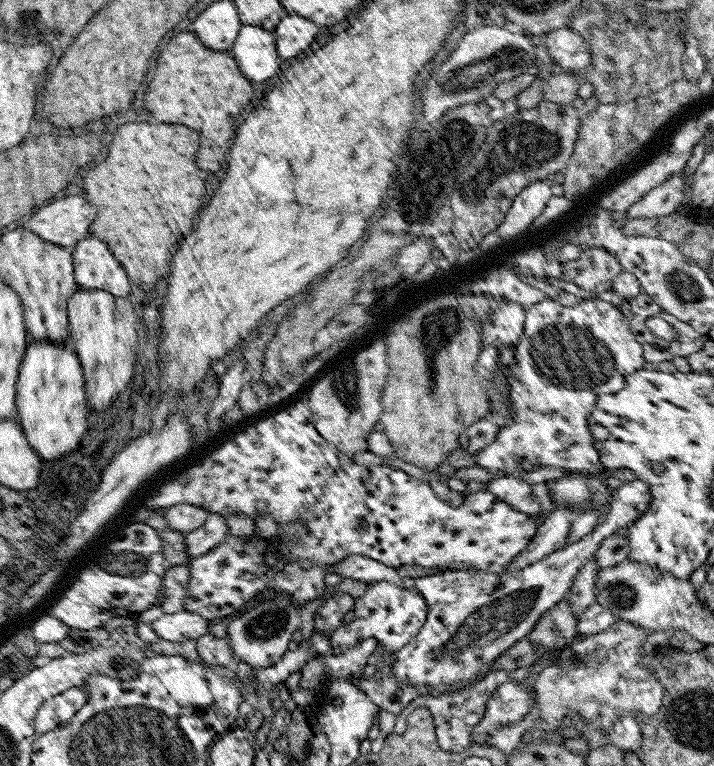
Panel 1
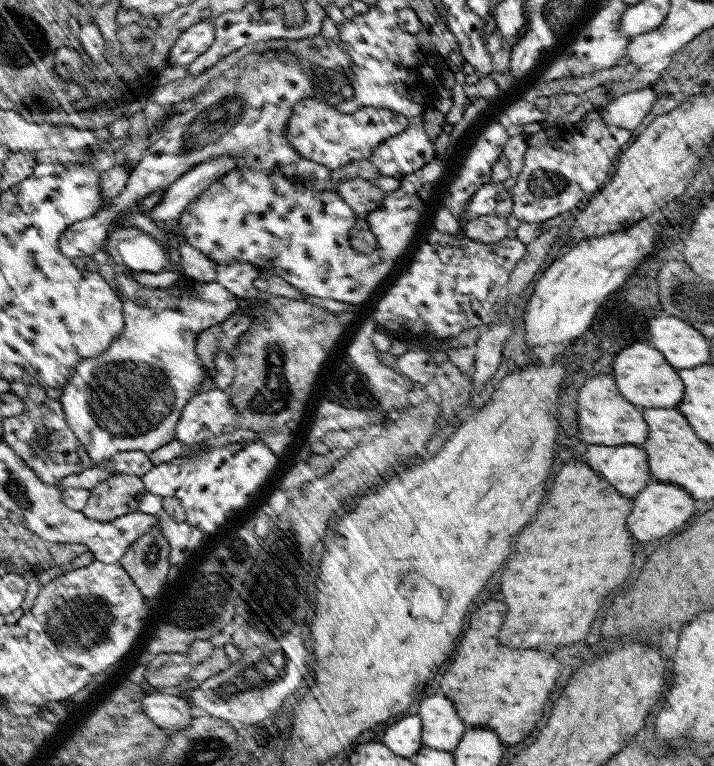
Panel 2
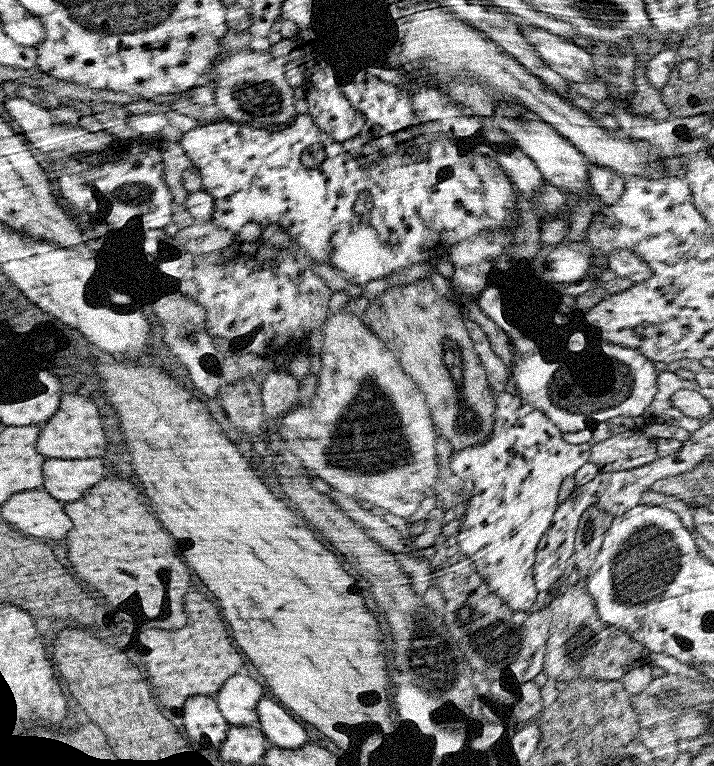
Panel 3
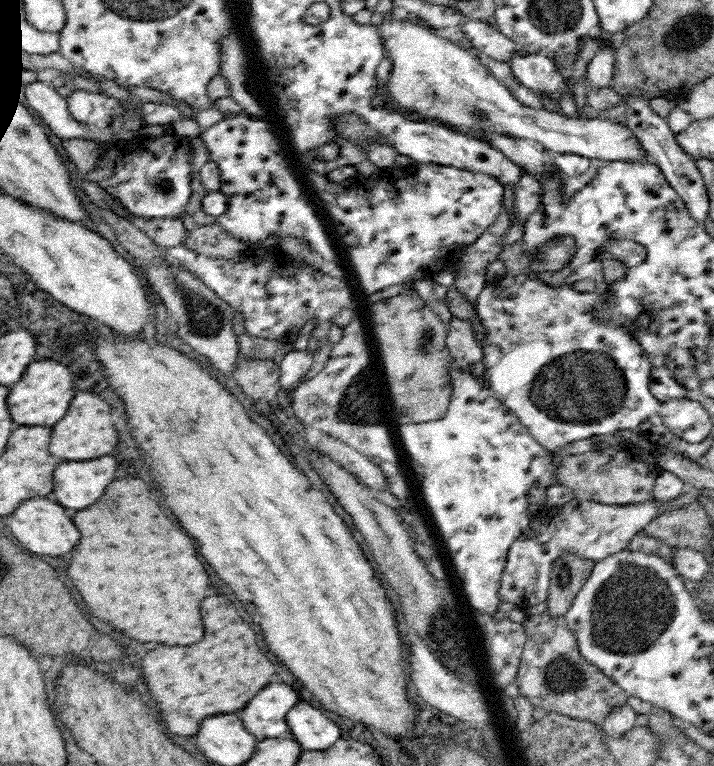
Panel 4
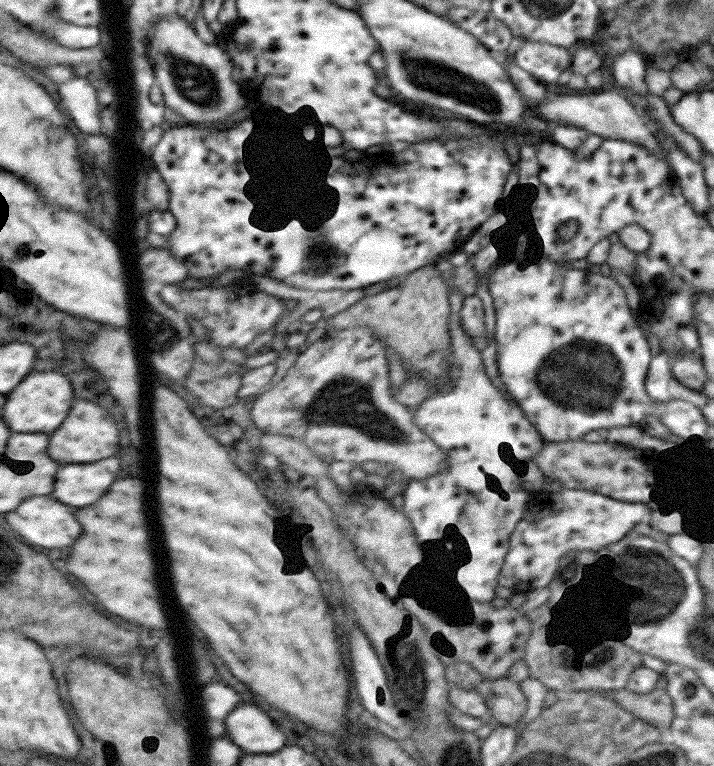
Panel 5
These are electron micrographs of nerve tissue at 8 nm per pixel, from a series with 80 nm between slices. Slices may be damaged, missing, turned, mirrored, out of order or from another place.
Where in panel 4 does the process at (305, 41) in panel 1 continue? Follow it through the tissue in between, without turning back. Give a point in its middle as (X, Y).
(316, 732)

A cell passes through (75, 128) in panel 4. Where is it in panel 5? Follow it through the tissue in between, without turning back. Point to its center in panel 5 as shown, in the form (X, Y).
(79, 95)

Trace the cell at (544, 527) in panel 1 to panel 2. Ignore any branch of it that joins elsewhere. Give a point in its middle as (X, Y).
(186, 189)

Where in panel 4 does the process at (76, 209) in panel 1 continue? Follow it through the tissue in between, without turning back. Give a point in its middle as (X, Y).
(45, 527)

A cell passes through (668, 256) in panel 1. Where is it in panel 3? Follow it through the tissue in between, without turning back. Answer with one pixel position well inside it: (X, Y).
(554, 559)

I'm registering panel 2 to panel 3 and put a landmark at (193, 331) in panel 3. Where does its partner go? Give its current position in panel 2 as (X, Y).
(499, 317)

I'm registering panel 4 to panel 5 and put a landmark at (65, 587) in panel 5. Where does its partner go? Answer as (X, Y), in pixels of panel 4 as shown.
(56, 600)

